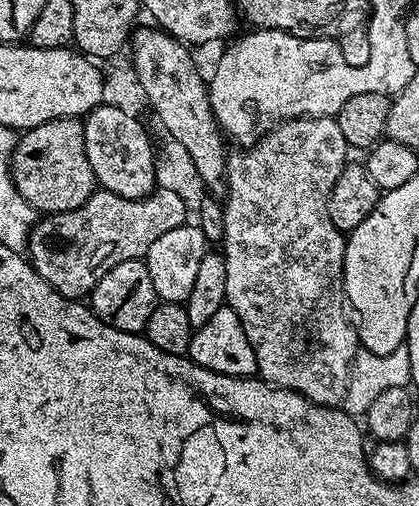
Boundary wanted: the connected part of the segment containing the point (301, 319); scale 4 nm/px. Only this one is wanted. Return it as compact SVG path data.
M308 115L304 119L287 119L281 125L275 125L258 140L257 143L238 149L226 161L225 183L229 195L223 206L224 235L220 244L221 254L226 264L226 306L230 307L236 317L244 325L244 333L248 333L248 341L252 345L252 353L256 353L258 375L272 387L283 387L303 395L320 407L338 407L345 401L348 389L350 367L360 350L358 329L346 302L346 292L342 289L344 273L344 253L346 252L346 235L336 225L332 225L332 217L328 217L328 197L332 193L332 185L336 185L336 177L345 169L348 162L348 148L344 141L344 133L340 133L337 118L328 115Z

